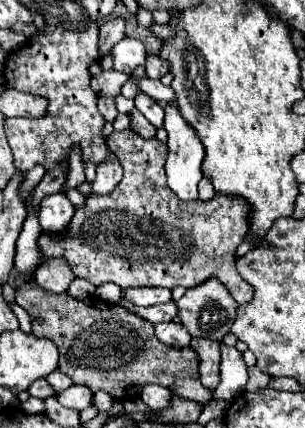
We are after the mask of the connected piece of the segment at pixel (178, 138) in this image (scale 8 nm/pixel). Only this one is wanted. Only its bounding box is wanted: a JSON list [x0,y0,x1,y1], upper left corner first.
[164,104,204,200]

